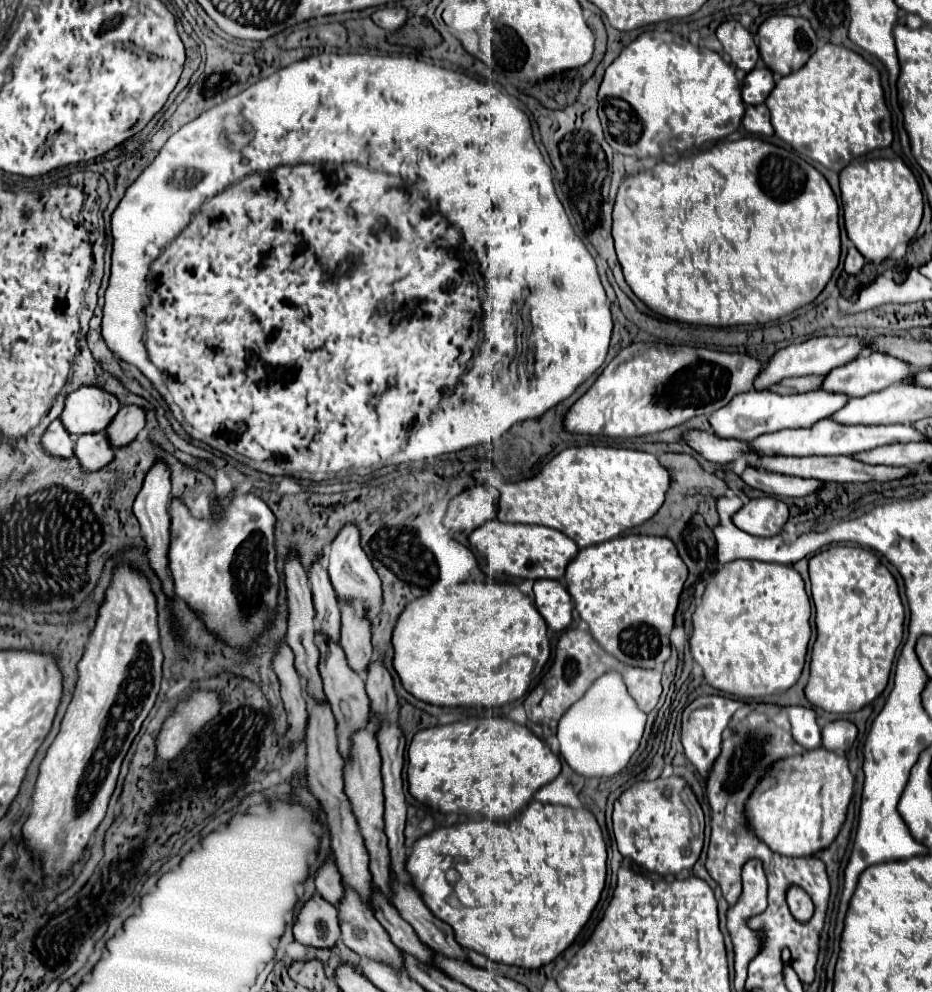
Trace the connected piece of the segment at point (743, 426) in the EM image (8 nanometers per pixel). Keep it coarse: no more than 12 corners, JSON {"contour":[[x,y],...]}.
{"contour":[[750,389],[710,415],[722,439],[810,427],[846,395]]}

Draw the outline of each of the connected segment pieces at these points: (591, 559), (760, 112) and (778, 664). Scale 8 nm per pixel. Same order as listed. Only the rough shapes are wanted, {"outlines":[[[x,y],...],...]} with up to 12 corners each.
{"outlines":[[[670,539],[580,549],[564,579],[624,665],[654,669],[688,569]],[[748,105],[742,127],[748,133],[774,133],[766,105]],[[726,563],[692,615],[710,687],[790,689],[810,603],[788,565]]]}

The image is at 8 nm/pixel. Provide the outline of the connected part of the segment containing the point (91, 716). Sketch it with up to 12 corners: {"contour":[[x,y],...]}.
{"contour":[[126,565],[40,765],[26,843],[66,875],[160,691],[156,599]]}

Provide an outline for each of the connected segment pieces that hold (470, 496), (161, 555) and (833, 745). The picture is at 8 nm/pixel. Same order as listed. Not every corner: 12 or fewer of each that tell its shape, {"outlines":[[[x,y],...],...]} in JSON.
{"outlines":[[[488,483],[474,485],[450,501],[444,525],[472,533],[496,517]],[[164,463],[148,471],[134,501],[146,555],[166,597],[170,475]],[[850,721],[822,727],[822,747],[838,755],[856,739]]]}

